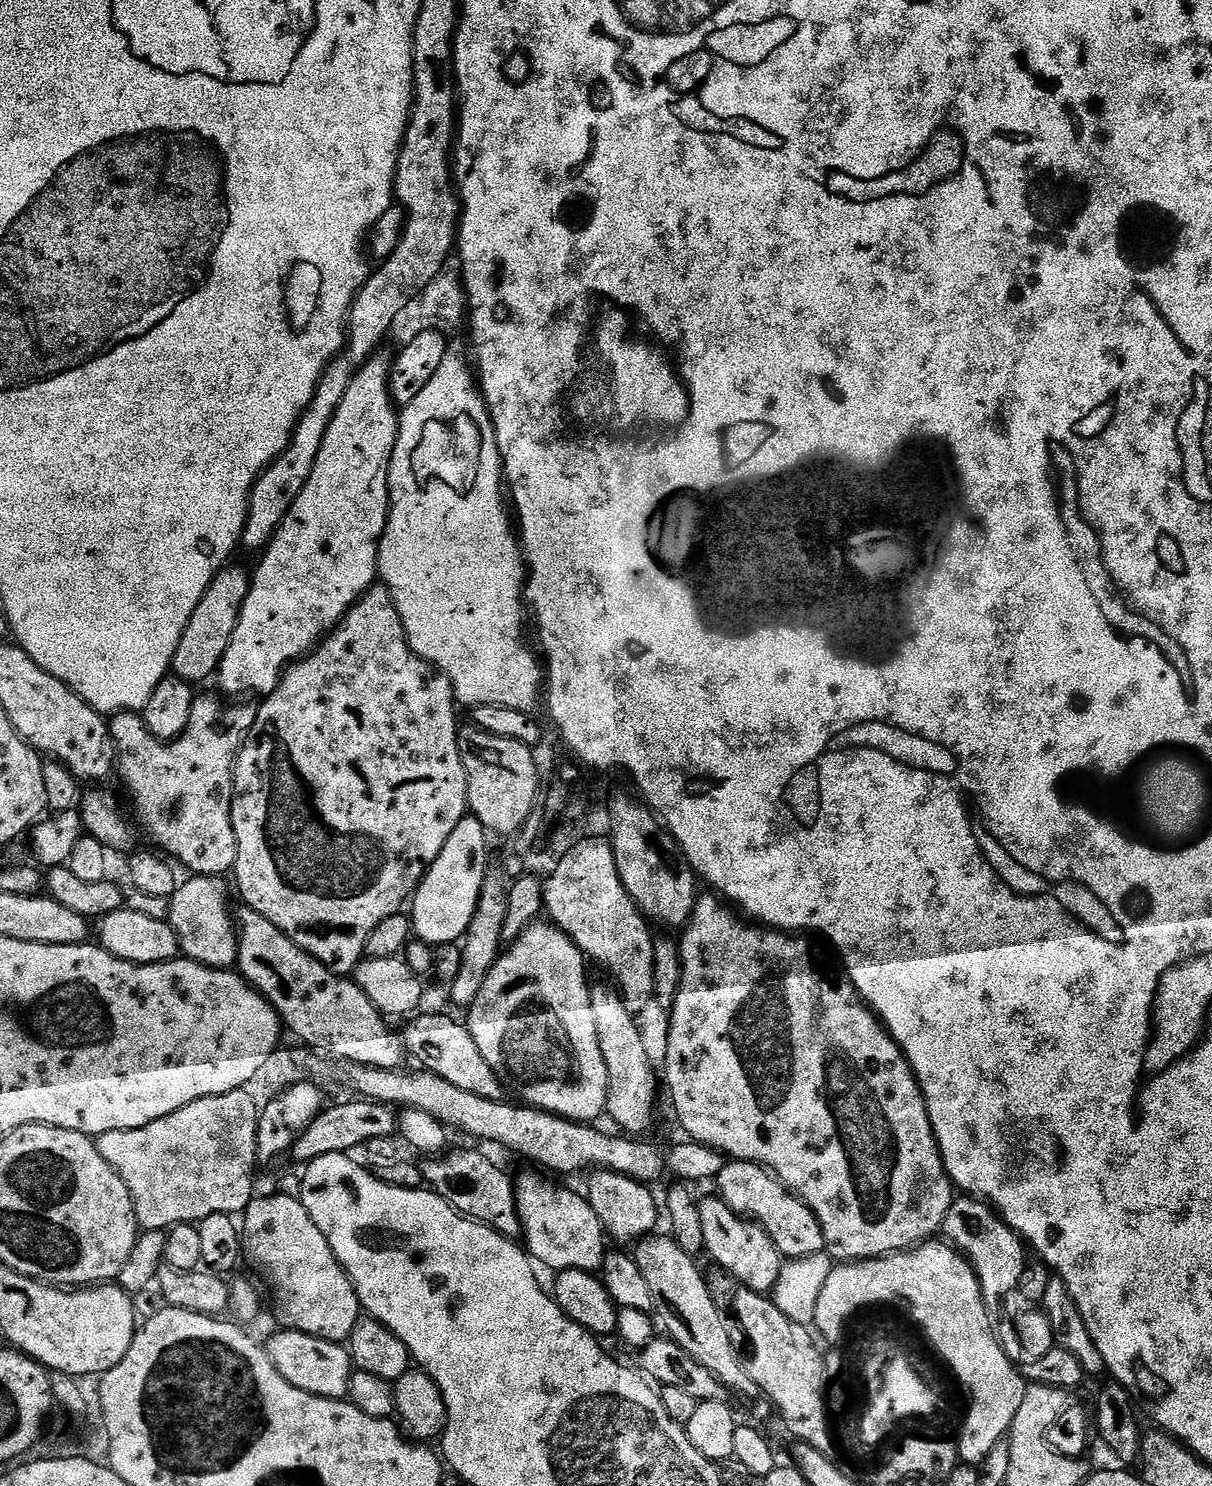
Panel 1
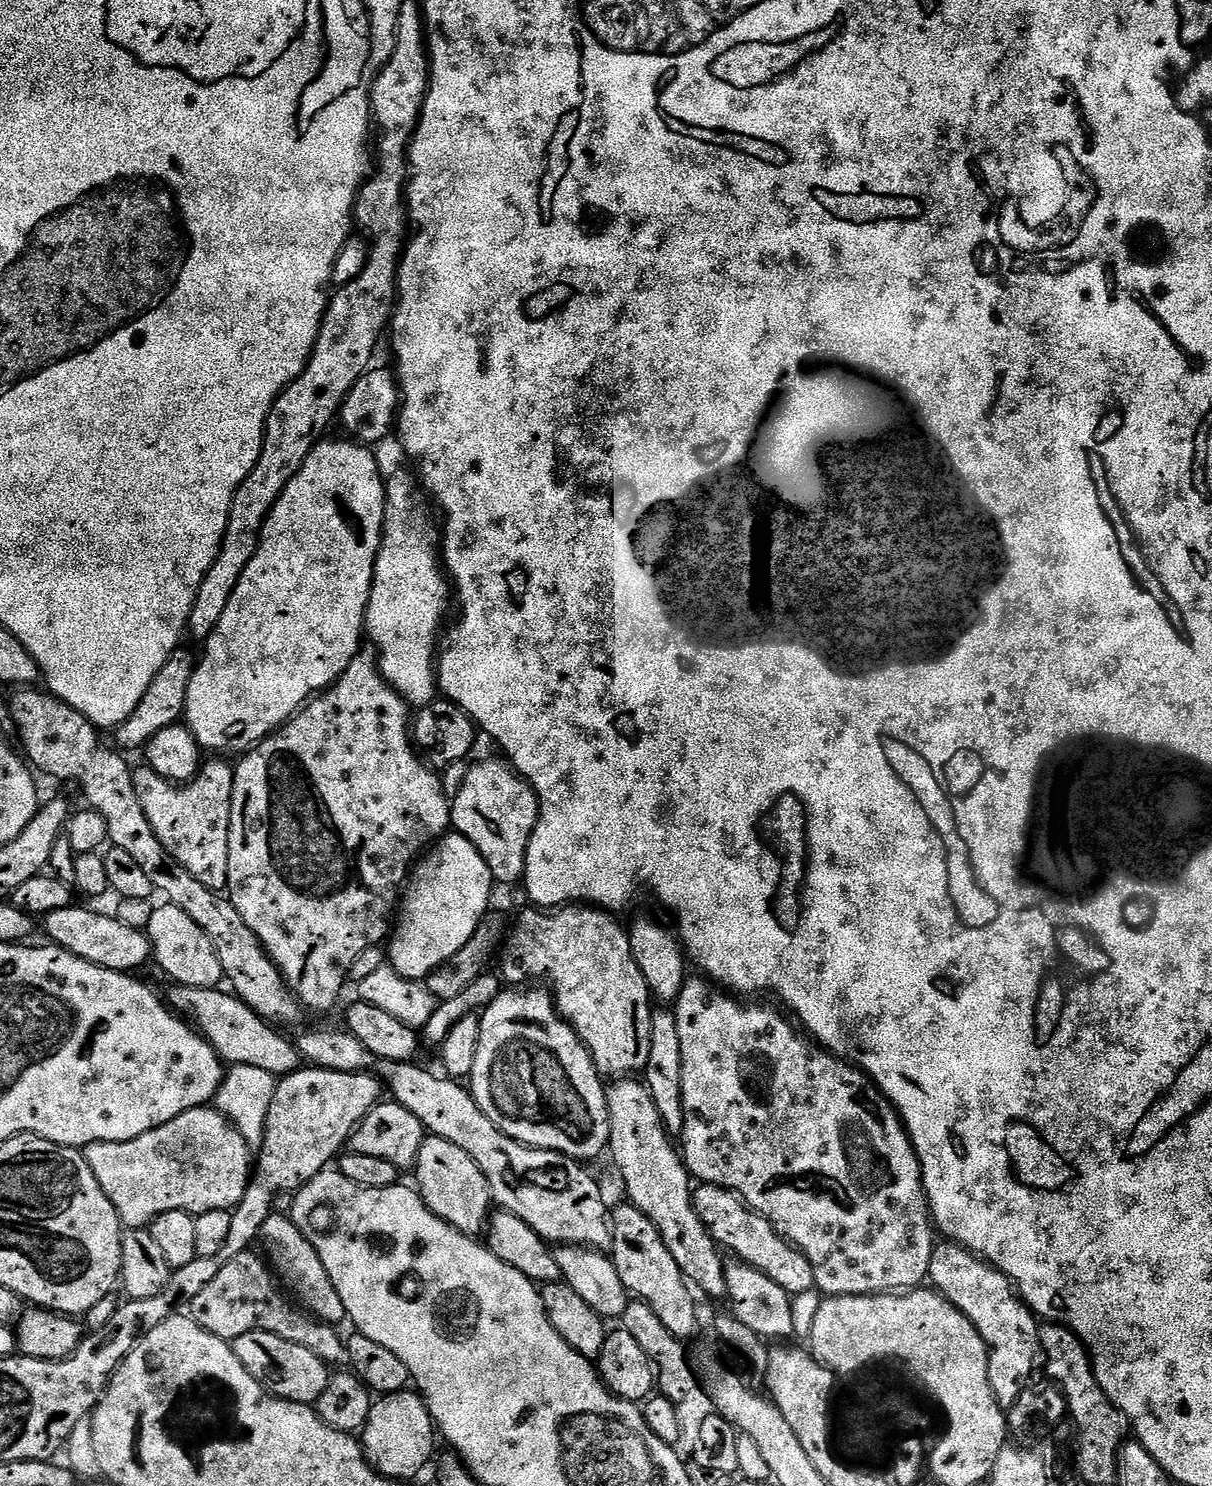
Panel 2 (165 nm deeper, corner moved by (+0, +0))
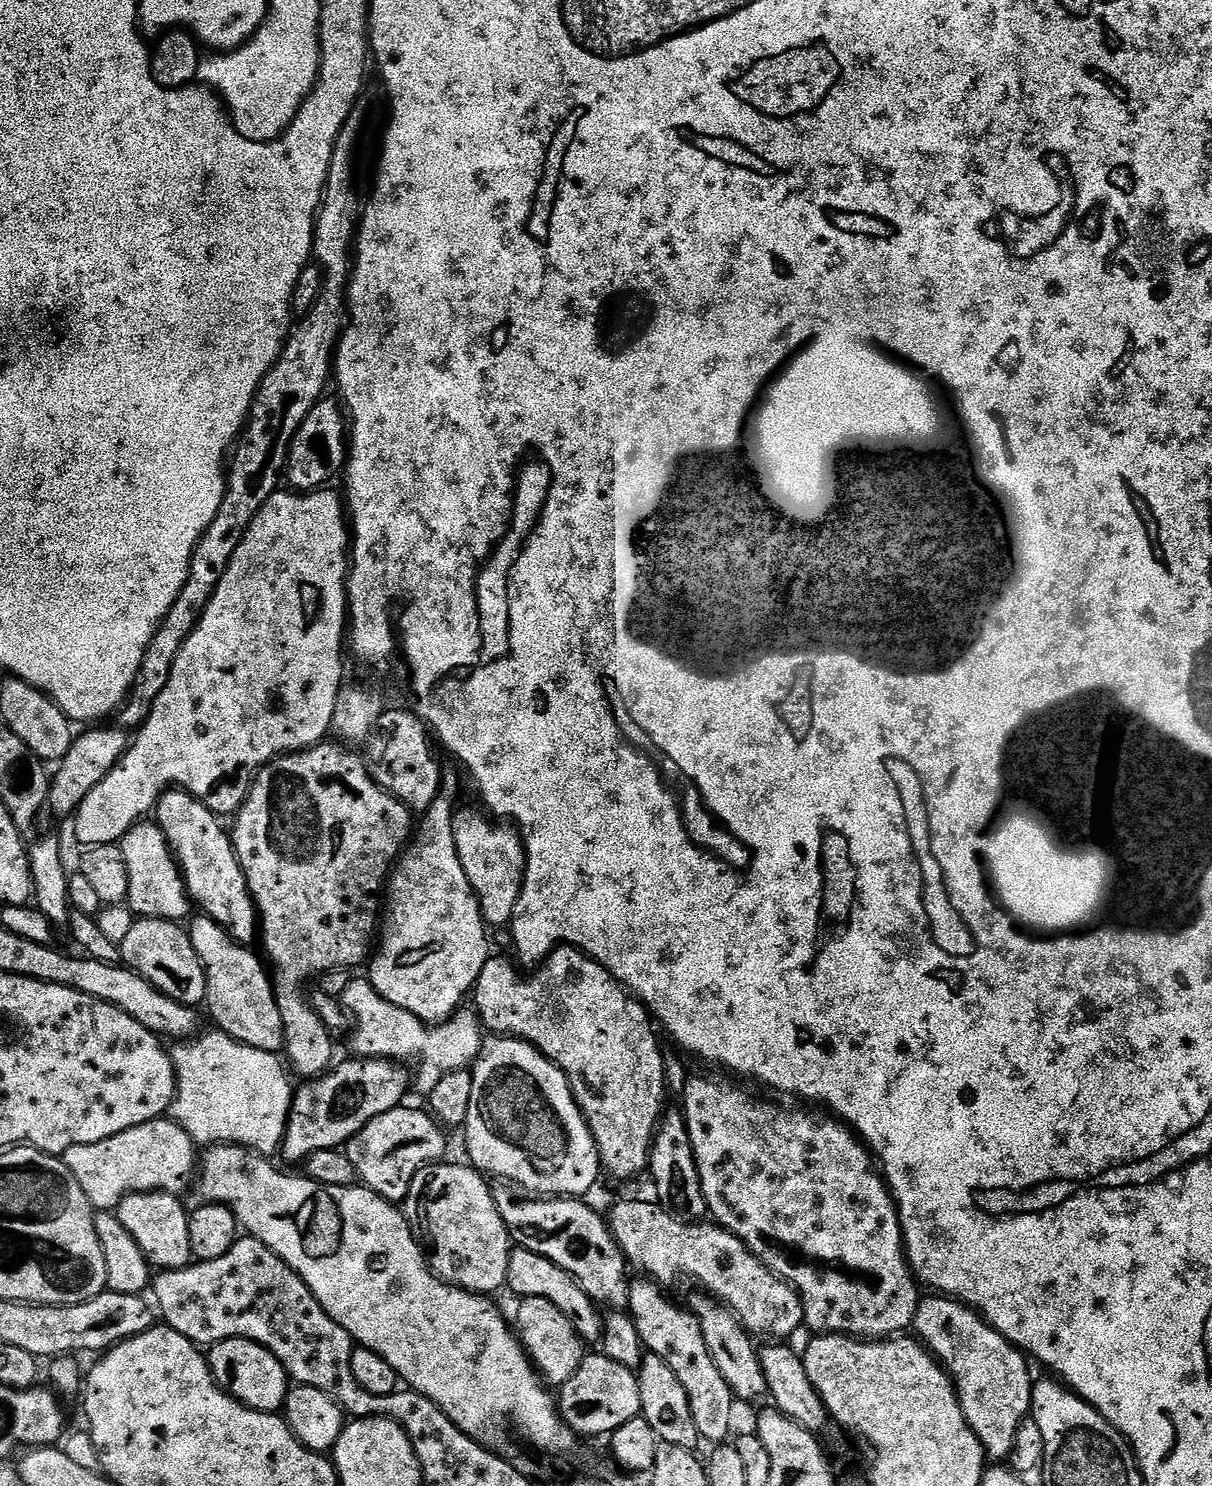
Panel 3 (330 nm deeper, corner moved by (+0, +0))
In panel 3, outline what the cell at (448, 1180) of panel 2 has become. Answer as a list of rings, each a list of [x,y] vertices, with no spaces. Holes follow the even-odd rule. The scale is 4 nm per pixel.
[[[437,1162],[427,1164],[422,1170],[418,1170],[418,1174],[412,1180],[412,1185],[408,1191],[407,1203],[409,1205],[416,1204],[416,1208],[420,1212],[424,1212],[424,1224],[428,1227],[428,1236],[432,1239],[433,1252],[430,1252],[430,1267],[437,1276],[446,1284],[453,1284],[456,1288],[465,1288],[467,1292],[479,1292],[481,1294],[496,1294],[501,1287],[502,1289],[508,1282],[508,1267],[510,1266],[510,1254],[514,1247],[513,1241],[510,1239],[510,1230],[504,1225],[502,1214],[498,1210],[498,1206],[492,1197],[492,1188],[489,1181],[477,1169],[464,1164],[448,1164],[449,1162]]]

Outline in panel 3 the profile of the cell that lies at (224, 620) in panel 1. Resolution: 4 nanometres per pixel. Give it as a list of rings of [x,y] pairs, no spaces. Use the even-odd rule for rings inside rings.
[[[92,726],[89,732],[84,732],[75,737],[66,750],[66,754],[55,765],[50,776],[50,787],[48,789],[48,808],[56,811],[60,816],[71,817],[80,807],[80,803],[110,774],[110,770],[124,755],[128,753],[130,736],[125,729],[119,726],[113,728],[100,728],[104,726]]]

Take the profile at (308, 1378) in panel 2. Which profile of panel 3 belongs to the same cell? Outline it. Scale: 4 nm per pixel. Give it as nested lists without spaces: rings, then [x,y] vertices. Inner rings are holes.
[[[223,1340],[207,1349],[206,1359],[212,1367],[212,1377],[215,1378],[216,1383],[224,1391],[231,1392],[234,1399],[242,1401],[246,1406],[259,1412],[279,1413],[283,1409],[284,1399],[288,1396],[290,1387],[290,1377],[284,1363],[269,1348],[264,1348],[253,1340]]]

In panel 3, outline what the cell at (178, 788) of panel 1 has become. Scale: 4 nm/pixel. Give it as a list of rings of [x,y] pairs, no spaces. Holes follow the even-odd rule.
[[[156,822],[148,823],[135,824],[118,842],[122,856],[126,858],[126,868],[130,874],[130,890],[126,903],[140,918],[173,922],[187,921],[193,915],[194,904],[189,897],[184,876],[173,852],[168,847],[163,830]]]

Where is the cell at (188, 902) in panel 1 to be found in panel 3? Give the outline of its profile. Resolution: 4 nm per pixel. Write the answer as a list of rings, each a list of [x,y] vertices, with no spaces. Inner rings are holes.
[[[137,919],[130,926],[130,934],[120,944],[120,958],[127,967],[133,968],[146,978],[162,994],[183,1004],[200,1006],[205,1003],[208,983],[202,962],[190,942],[187,931],[171,920]]]

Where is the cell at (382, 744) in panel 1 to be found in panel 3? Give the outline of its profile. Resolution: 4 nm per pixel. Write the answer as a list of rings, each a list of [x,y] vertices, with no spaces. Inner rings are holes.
[[[328,743],[315,744],[303,752],[289,752],[264,765],[244,804],[235,813],[236,825],[230,828],[233,850],[244,868],[248,890],[259,913],[259,931],[262,940],[264,936],[264,948],[274,973],[286,1060],[295,1075],[297,1072],[304,1076],[300,1078],[324,1075],[337,1059],[336,1048],[332,1045],[334,1033],[324,1025],[322,1018],[318,1018],[306,992],[304,996],[304,983],[315,981],[335,968],[355,969],[355,964],[363,965],[369,959],[382,912],[386,881],[414,835],[411,807],[403,804],[399,795],[376,784],[368,772],[367,759],[343,743]]]

